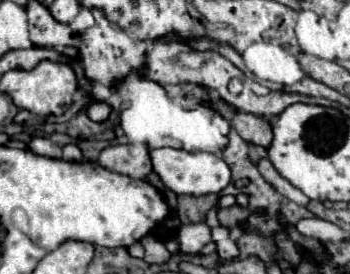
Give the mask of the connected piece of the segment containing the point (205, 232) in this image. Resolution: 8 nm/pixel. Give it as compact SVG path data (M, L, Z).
M205 222L185 224L179 228L179 242L181 242L181 252L197 254L207 242L211 242L211 228Z

